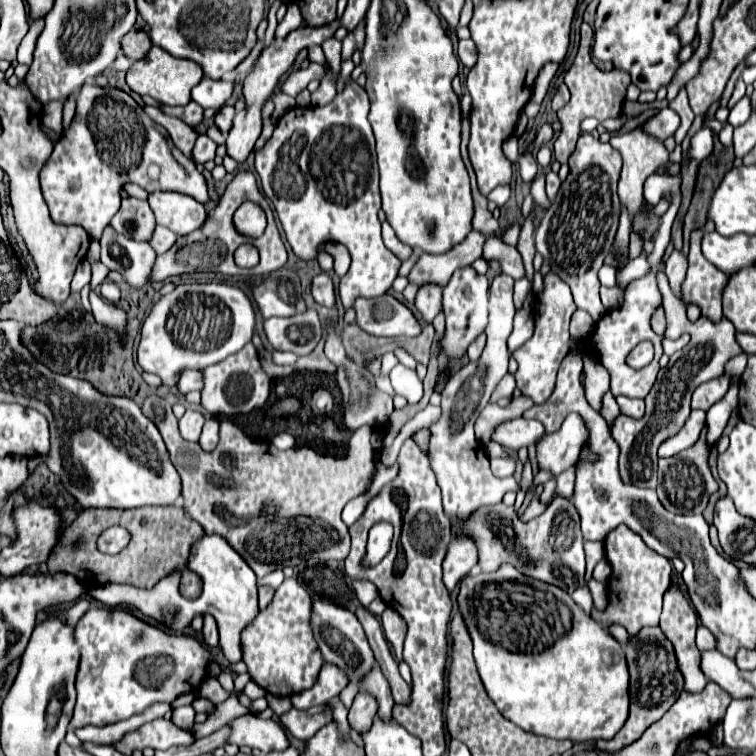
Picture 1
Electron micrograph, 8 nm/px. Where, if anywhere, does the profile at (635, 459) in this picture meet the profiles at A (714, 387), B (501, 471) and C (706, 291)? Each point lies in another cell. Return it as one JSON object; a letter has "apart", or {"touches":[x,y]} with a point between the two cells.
{"A":{"touches":[702,383]},"B":"apart","C":{"touches":[711,318]}}

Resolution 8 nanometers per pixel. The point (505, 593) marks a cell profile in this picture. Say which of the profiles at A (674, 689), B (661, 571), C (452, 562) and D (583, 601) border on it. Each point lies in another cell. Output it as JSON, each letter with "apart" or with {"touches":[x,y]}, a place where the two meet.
{"A":{"touches":[628,698]},"B":{"touches":[598,622]},"C":{"touches":[465,576]},"D":{"touches":[579,605]}}

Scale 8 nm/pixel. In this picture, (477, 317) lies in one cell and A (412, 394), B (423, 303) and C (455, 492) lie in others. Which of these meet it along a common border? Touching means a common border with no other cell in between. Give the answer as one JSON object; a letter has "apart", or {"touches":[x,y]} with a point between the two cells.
{"A":"apart","B":{"touches":[441,299]},"C":{"touches":[488,308]}}

